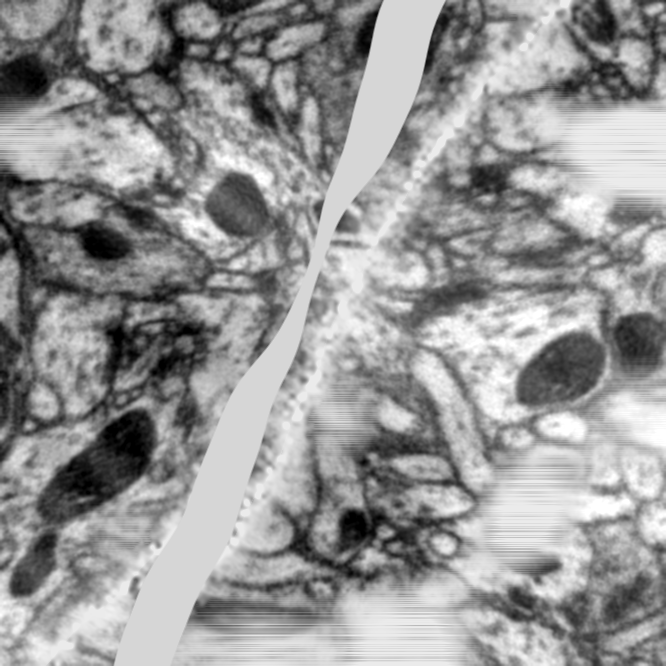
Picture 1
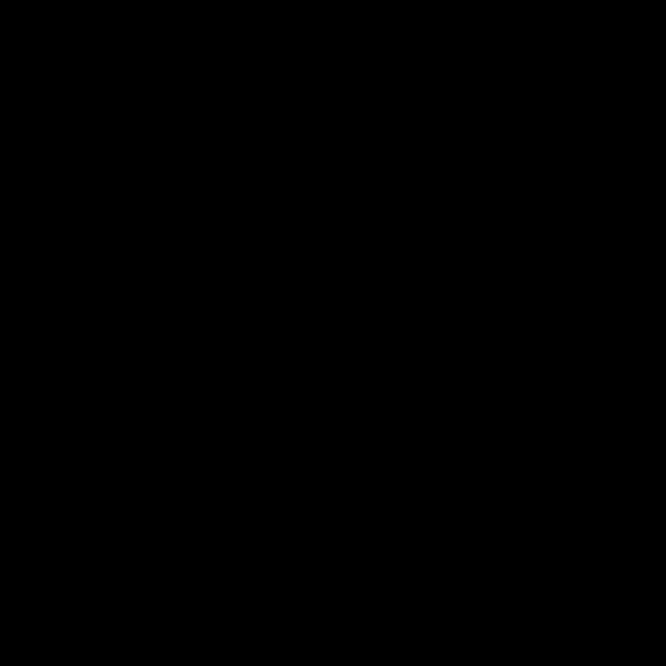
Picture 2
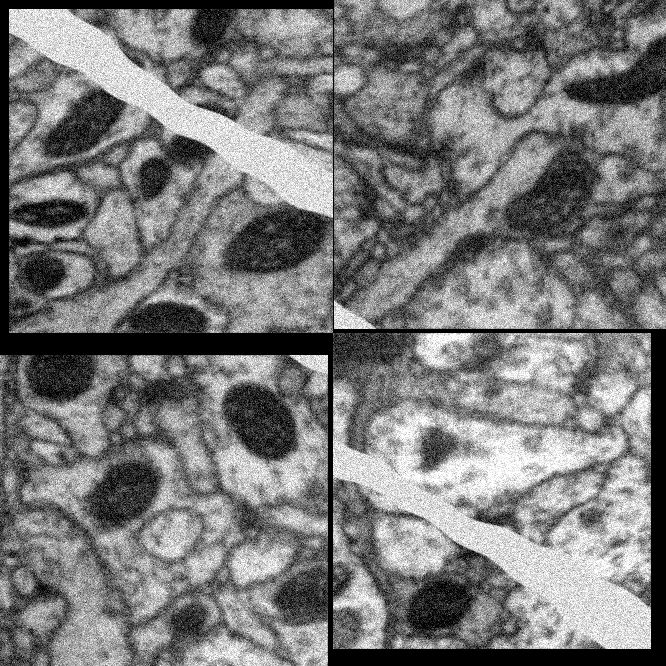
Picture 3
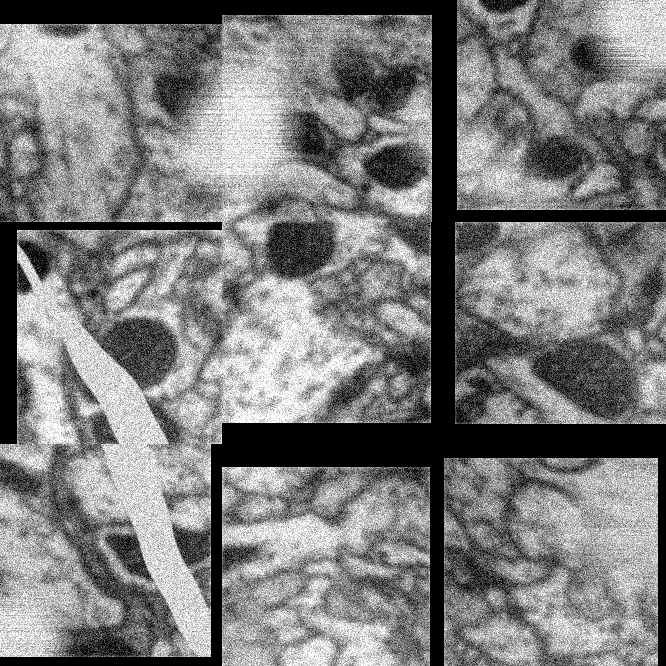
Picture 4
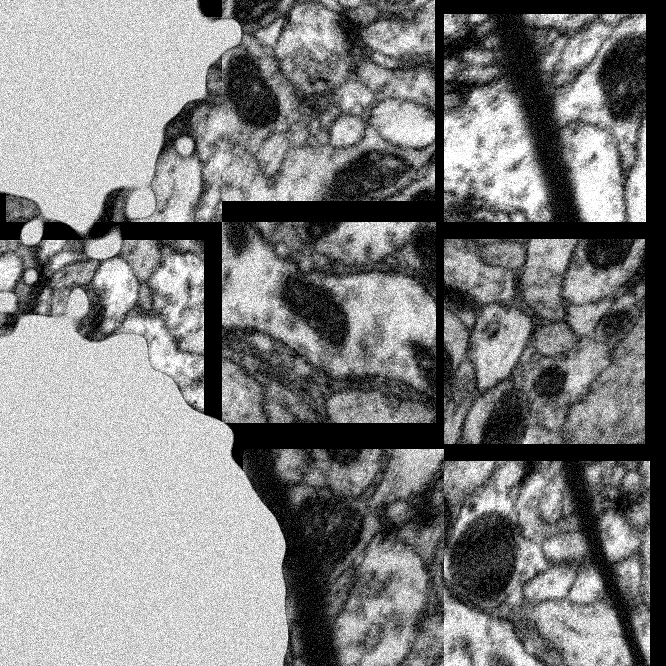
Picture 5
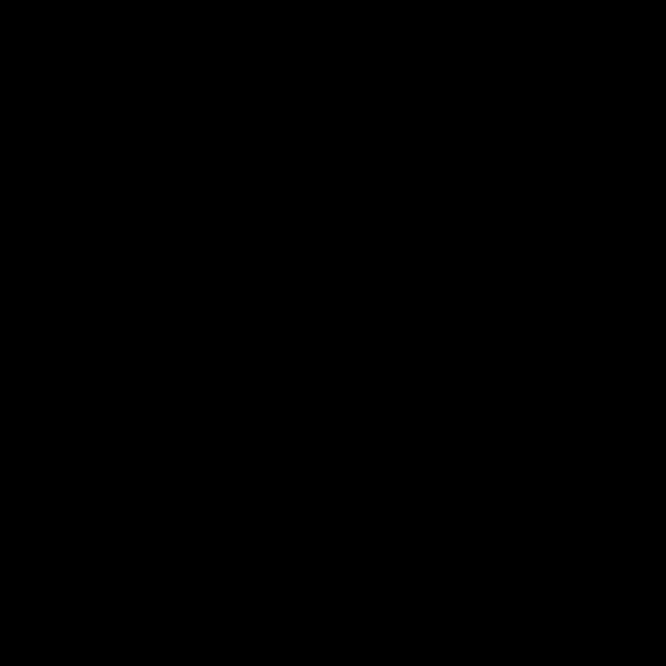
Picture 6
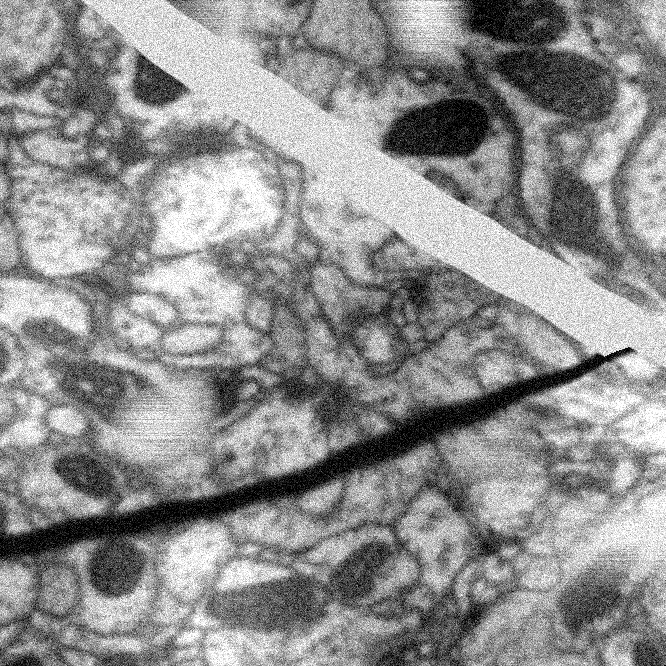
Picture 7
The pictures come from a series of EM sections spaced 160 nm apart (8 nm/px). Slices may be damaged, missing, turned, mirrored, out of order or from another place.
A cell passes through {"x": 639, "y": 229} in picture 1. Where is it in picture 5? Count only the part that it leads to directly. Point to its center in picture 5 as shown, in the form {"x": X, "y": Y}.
{"x": 511, "y": 254}

